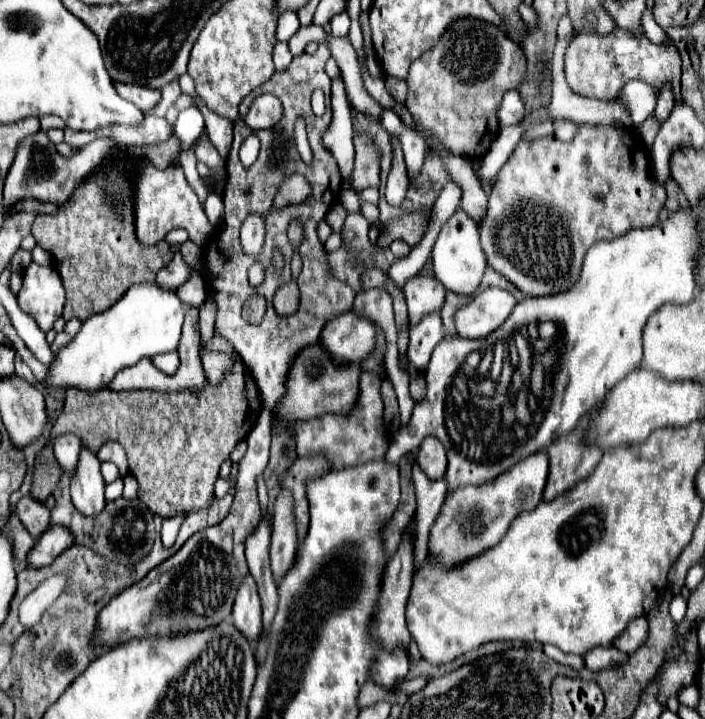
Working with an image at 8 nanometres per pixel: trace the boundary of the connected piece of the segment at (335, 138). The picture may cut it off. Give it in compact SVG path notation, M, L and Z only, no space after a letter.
M340 79L332 81L332 123L322 133L322 143L326 151L332 153L332 157L338 163L342 181L348 181L354 167L354 155L352 155L352 115L346 101L344 83Z

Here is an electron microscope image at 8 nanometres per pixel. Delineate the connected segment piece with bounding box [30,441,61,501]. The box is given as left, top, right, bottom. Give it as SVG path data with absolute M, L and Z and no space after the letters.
M50 441L36 463L36 475L34 475L34 485L30 495L38 501L46 501L46 497L56 489L60 474L61 467L52 453L52 441Z

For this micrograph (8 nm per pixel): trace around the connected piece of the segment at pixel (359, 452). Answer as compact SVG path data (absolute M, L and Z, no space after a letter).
M362 373L362 395L358 397L358 407L342 419L342 415L322 415L310 421L296 421L296 445L298 457L308 457L312 453L324 453L332 461L332 469L355 466L378 459L378 451L388 451L388 433L382 423L382 399L380 399L380 379L374 373Z

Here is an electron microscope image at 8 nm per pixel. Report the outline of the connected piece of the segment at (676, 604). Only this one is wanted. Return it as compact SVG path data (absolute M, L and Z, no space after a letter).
M682 595L672 597L670 601L670 617L674 619L674 623L680 623L686 615L686 599Z

